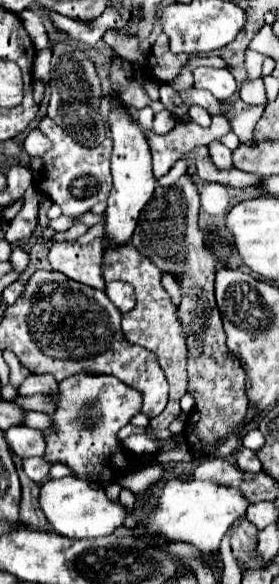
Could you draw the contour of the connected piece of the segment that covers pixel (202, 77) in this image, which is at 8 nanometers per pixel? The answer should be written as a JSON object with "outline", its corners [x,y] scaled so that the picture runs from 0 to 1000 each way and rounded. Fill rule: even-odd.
{"outline":[[[706,116],[699,151],[749,154],[785,171],[821,171],[849,158],[849,140],[814,116]]]}

